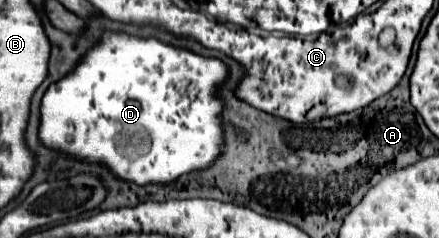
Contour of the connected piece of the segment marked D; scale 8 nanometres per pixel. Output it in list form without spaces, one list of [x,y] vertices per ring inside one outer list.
[[[105,33],[101,43],[79,61],[73,73],[49,85],[41,103],[39,139],[47,147],[105,163],[115,171],[115,175],[135,181],[137,185],[167,183],[189,171],[209,167],[221,153],[223,105],[217,97],[217,87],[225,77],[227,65],[219,59],[199,57],[157,39]]]

